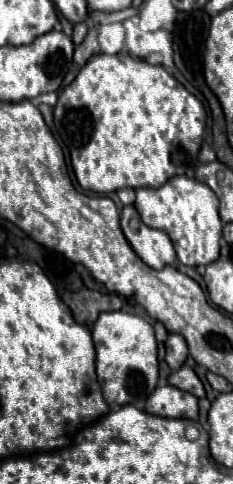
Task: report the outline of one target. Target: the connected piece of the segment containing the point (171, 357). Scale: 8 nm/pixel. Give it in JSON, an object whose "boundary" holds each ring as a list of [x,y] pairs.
{"boundary":[[[170,334],[166,340],[166,362],[172,370],[178,370],[188,356],[186,340],[180,334]]]}

